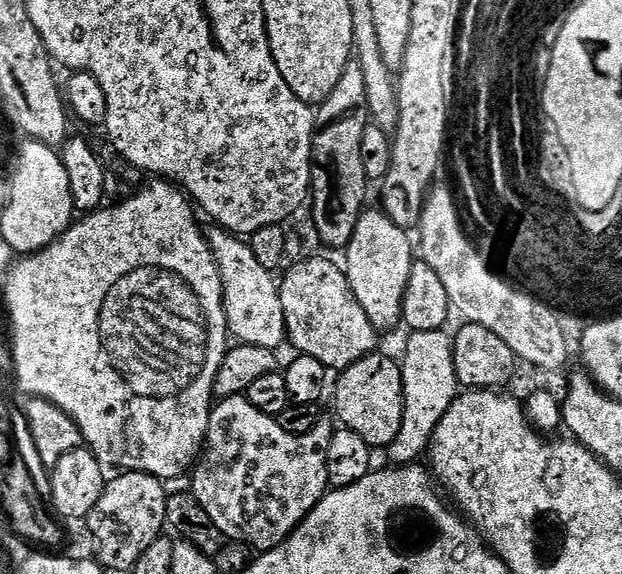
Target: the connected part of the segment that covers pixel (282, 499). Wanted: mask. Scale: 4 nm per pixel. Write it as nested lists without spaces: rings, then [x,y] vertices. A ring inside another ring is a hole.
[[[247,395],[225,396],[212,409],[210,422],[208,423],[206,447],[203,449],[202,455],[197,459],[190,472],[190,477],[192,476],[190,491],[192,495],[196,497],[198,503],[204,505],[206,514],[210,514],[210,522],[214,522],[214,526],[218,526],[218,530],[224,536],[225,541],[236,541],[238,543],[248,544],[253,550],[267,550],[274,548],[277,544],[282,543],[282,541],[286,539],[313,510],[316,509],[316,504],[329,491],[328,456],[330,438],[335,432],[333,425],[316,424],[308,432],[294,434],[292,432],[287,432],[280,423],[281,421],[277,419],[277,417],[262,414],[262,410],[250,406]]]

